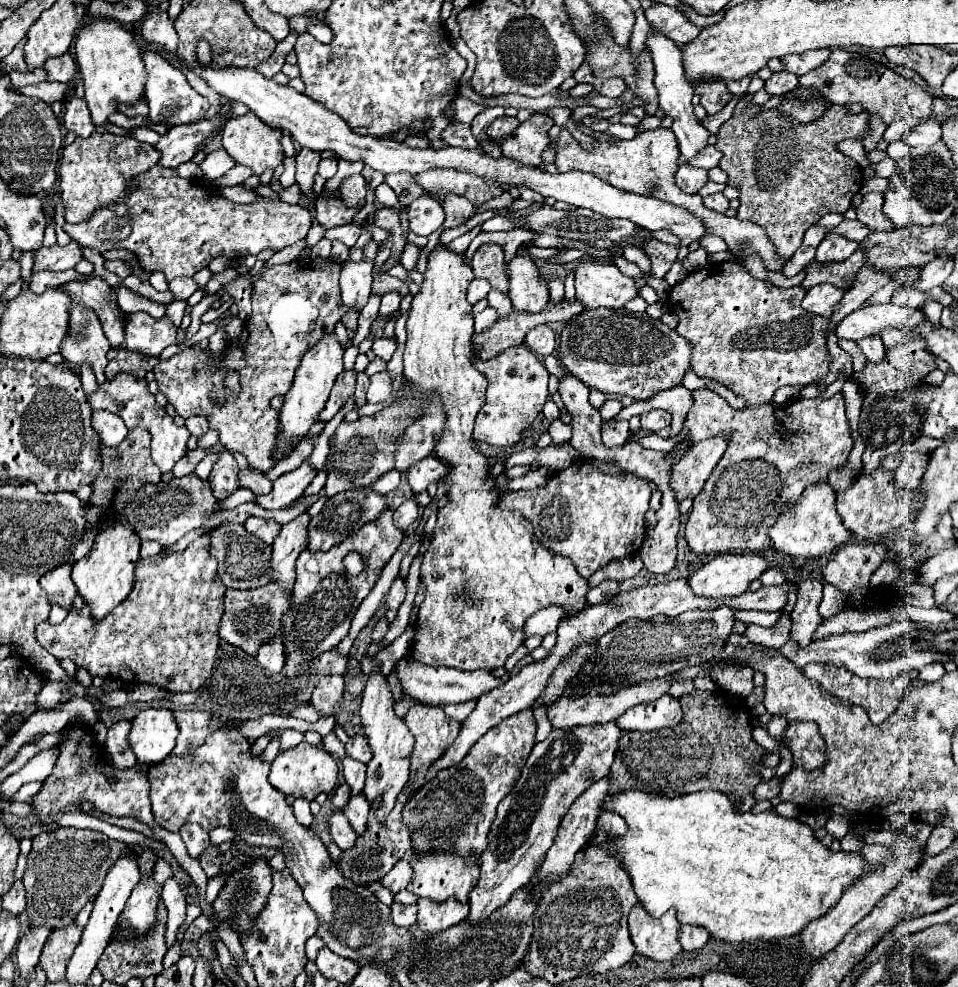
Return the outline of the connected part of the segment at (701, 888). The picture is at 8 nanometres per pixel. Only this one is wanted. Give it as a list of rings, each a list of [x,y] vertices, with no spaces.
[[[627,791],[627,793],[619,793],[617,797],[607,797],[603,809],[619,813],[627,825],[629,825],[629,833],[625,837],[615,837],[615,845],[611,851],[617,851],[619,857],[625,863],[625,869],[631,875],[635,893],[639,897],[639,901],[643,901],[643,907],[651,913],[651,915],[661,915],[665,913],[669,907],[677,909],[677,919],[679,923],[691,923],[691,925],[699,925],[705,927],[709,931],[709,935],[717,941],[729,941],[729,943],[743,943],[743,941],[771,941],[771,939],[785,939],[785,937],[793,937],[797,933],[801,933],[811,921],[823,917],[827,911],[831,911],[837,905],[837,897],[841,897],[855,881],[859,881],[861,877],[865,877],[867,873],[873,871],[873,867],[869,867],[865,863],[865,857],[861,853],[845,853],[845,851],[831,851],[829,847],[825,847],[817,837],[815,831],[797,821],[797,819],[787,819],[781,817],[777,813],[763,811],[763,813],[735,813],[731,801],[719,793],[719,791],[699,791],[699,793],[689,793],[683,797],[651,797],[643,791]]]

